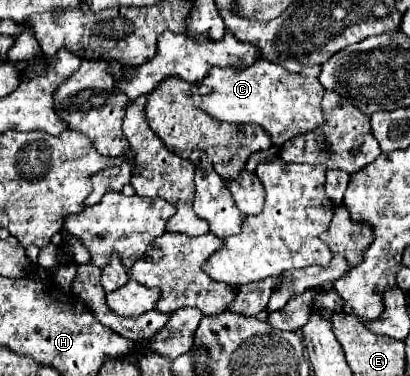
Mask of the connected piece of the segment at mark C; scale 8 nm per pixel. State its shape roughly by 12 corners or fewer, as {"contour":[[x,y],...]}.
{"contour":[[260,57],[210,69],[194,93],[218,121],[256,123],[272,145],[322,125],[320,65]]}

